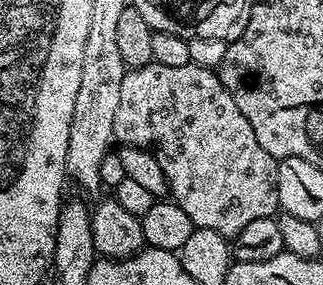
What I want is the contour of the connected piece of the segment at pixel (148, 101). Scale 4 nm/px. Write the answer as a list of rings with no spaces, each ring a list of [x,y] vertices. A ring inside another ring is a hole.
[[[193,63],[186,67],[162,67],[158,64],[127,70],[122,79],[122,91],[118,98],[118,112],[114,114],[113,138],[121,146],[148,149],[158,159],[158,167],[168,180],[168,192],[186,215],[190,215],[193,226],[206,231],[218,231],[218,235],[234,238],[242,227],[254,219],[276,217],[280,209],[277,158],[271,157],[258,143],[254,127],[238,111],[238,103],[220,82],[219,72]]]

